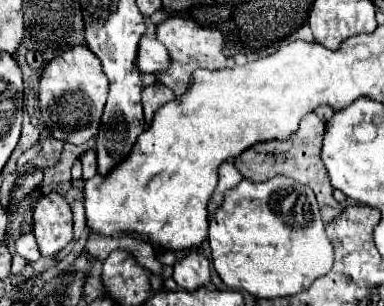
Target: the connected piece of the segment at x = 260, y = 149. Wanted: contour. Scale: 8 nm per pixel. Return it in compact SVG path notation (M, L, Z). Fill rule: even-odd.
M308 114L302 120L298 132L290 136L290 140L254 144L250 150L242 152L234 160L234 164L236 164L236 168L240 170L240 174L244 178L254 180L254 182L262 182L262 180L268 180L268 178L272 178L276 174L284 174L288 178L294 178L300 184L310 186L314 190L314 194L316 194L316 200L318 200L320 208L322 208L322 220L328 224L336 216L340 216L342 206L332 198L332 186L330 186L330 180L326 178L326 168L322 166L322 160L318 160L322 134L324 134L324 122L316 114Z

